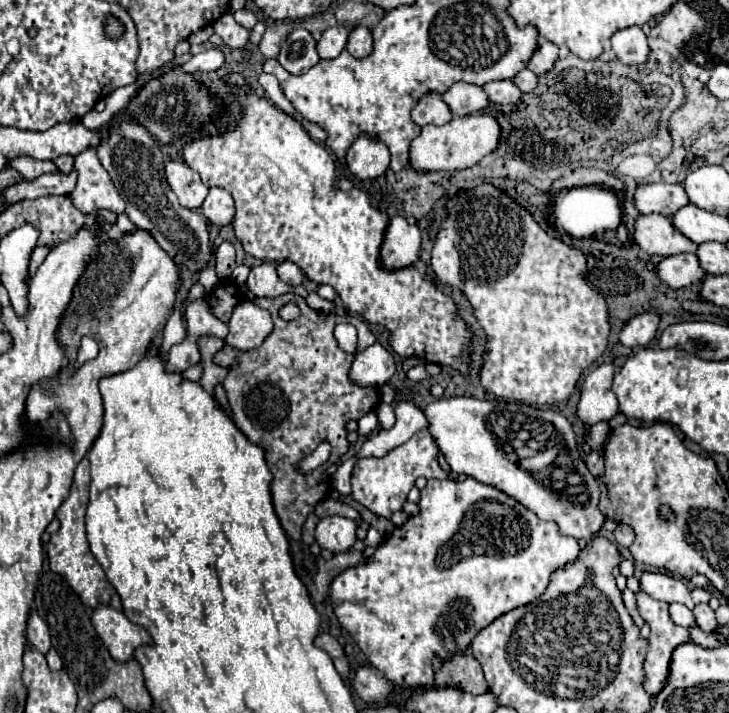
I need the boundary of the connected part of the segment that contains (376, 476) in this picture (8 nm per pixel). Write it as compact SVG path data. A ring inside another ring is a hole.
M428 430L416 432L406 444L398 446L396 450L388 452L384 458L360 458L358 464L354 466L354 476L352 476L352 496L356 502L372 510L374 514L382 518L390 518L394 512L402 510L408 492L414 488L414 482L424 476L424 478L436 478L436 480L446 480L448 474L440 468L438 464L438 450L436 444L432 442L432 436Z

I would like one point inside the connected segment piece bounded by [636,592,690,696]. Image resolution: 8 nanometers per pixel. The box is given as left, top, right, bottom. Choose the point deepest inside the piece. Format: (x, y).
(664, 635)

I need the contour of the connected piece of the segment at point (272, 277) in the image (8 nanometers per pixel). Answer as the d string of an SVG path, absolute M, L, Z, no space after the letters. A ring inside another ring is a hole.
M274 264L254 266L248 274L246 286L256 298L276 298L276 296L282 296L282 294L288 294L288 292L304 298L308 295L308 291L302 285L291 287L284 284L276 274Z

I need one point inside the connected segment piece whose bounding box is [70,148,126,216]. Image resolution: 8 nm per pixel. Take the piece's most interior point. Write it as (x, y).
(95, 189)

